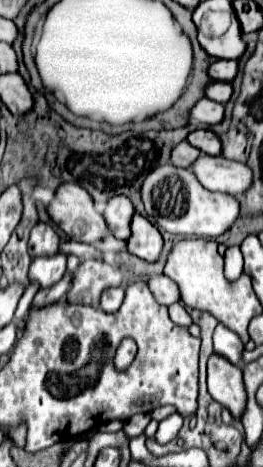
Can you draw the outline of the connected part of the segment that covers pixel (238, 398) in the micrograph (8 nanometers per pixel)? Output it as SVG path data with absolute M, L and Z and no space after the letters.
M213 353L207 363L207 387L209 395L217 403L227 407L233 419L243 417L247 407L247 393L245 393L243 373L237 365Z

